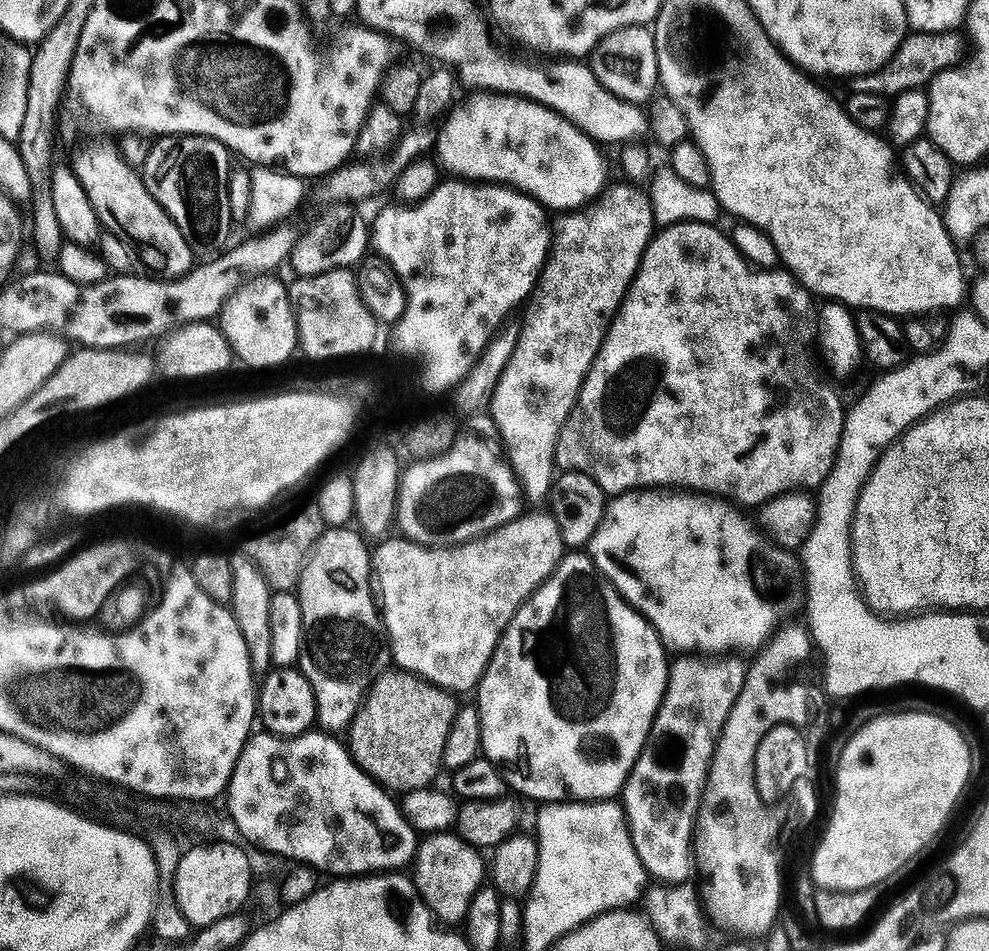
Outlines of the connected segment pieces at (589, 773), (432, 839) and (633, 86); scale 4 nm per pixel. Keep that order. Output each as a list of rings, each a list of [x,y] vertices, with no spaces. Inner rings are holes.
[[[568,554],[565,555],[564,559],[560,561],[559,566],[556,567],[556,571],[553,572],[550,579],[545,582],[532,597],[524,603],[518,610],[518,614],[510,622],[510,626],[504,632],[504,637],[500,639],[500,644],[496,648],[496,653],[492,655],[492,661],[486,671],[484,671],[484,677],[480,680],[480,687],[478,689],[478,707],[480,710],[480,717],[482,718],[482,756],[483,759],[489,760],[492,764],[496,765],[500,769],[502,778],[504,779],[505,785],[509,789],[512,788],[516,792],[521,792],[524,796],[529,796],[532,800],[540,800],[541,805],[546,804],[567,804],[569,802],[612,802],[617,799],[623,793],[626,782],[630,778],[630,774],[634,770],[634,766],[638,762],[638,758],[642,754],[642,750],[646,746],[648,741],[648,735],[650,730],[654,726],[656,721],[656,715],[658,710],[662,706],[664,701],[664,694],[666,692],[666,686],[668,685],[668,669],[670,667],[670,656],[666,651],[664,644],[660,641],[660,636],[657,634],[656,629],[624,599],[623,596],[617,592],[616,587],[613,584],[604,579],[603,574],[596,569],[596,564],[592,560],[591,555],[588,554]]]
[[[446,832],[425,835],[419,841],[414,857],[416,889],[437,921],[445,925],[463,925],[475,895],[485,887],[486,860],[476,851],[467,839],[460,837],[459,840],[456,834]]]
[[[647,27],[623,28],[620,32],[610,34],[590,57],[592,72],[604,81],[606,90],[614,94],[619,100],[631,104],[647,105],[652,91],[657,91],[660,83],[660,67],[656,57],[656,38]]]

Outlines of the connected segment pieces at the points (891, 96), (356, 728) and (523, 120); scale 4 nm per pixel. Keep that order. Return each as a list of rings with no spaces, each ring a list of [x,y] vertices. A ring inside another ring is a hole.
[[[911,33],[900,44],[894,58],[879,72],[870,75],[853,77],[851,91],[853,93],[870,93],[874,96],[883,96],[885,99],[894,100],[897,96],[910,91],[919,91],[935,80],[940,72],[955,67],[959,57],[956,34],[944,33]]]
[[[381,672],[352,720],[352,759],[389,793],[407,794],[433,787],[444,768],[446,738],[450,738],[450,726],[456,717],[456,700],[453,693],[411,672]]]
[[[480,94],[476,97],[477,100],[469,108],[456,108],[443,121],[444,129],[440,132],[435,155],[445,173],[452,172],[448,174],[469,182],[511,186],[544,205],[545,209],[553,213],[556,211],[556,214],[575,212],[593,203],[605,191],[609,180],[604,169],[604,156],[599,152],[601,149],[597,141],[591,140],[581,128],[575,128],[569,120],[549,108],[543,108],[534,100],[499,94]]]

